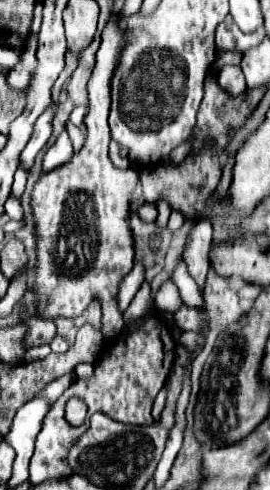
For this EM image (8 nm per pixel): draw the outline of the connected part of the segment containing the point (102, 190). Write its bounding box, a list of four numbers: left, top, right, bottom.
[33,17,139,339]

